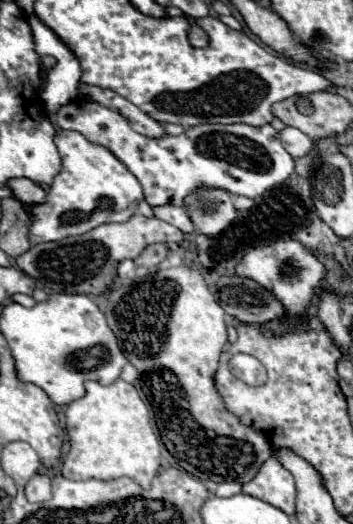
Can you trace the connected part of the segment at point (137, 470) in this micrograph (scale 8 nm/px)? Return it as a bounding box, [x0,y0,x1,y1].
[62,379,160,489]

